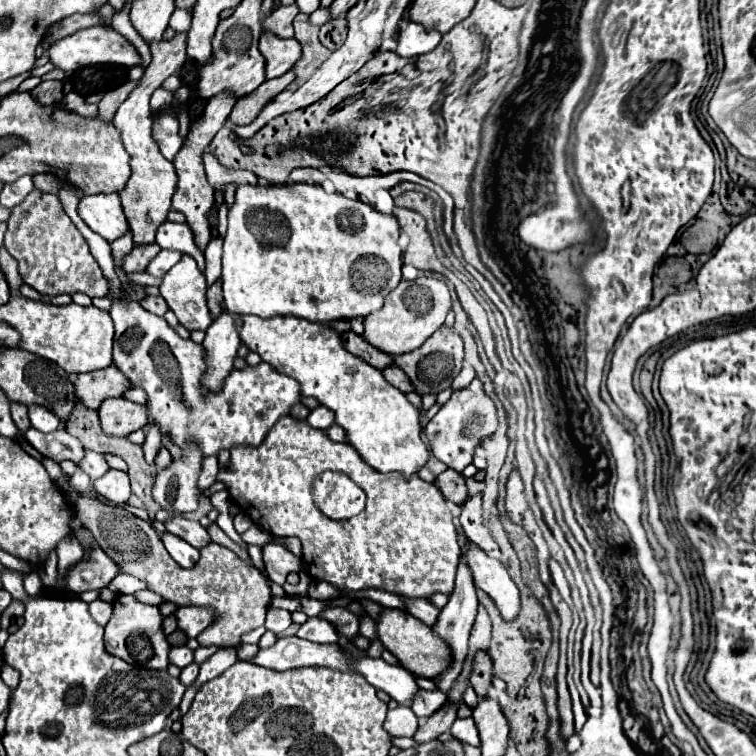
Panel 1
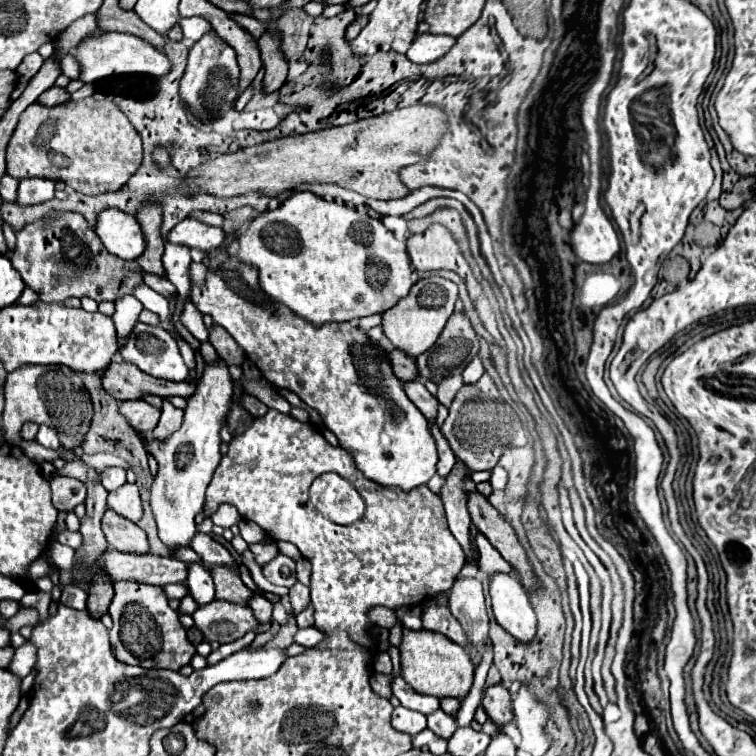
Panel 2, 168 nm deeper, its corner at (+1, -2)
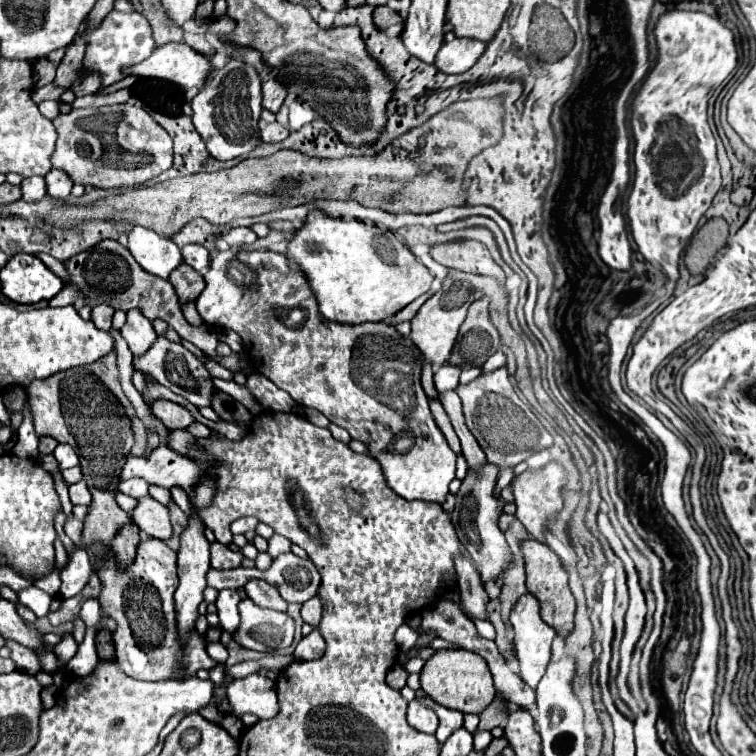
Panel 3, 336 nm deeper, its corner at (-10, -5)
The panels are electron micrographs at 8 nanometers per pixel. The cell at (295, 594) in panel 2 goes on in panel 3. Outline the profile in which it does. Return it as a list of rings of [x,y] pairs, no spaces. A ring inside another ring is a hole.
[[[313,596],[311,600],[307,600],[307,604],[303,604],[303,608],[301,608],[303,620],[305,620],[307,624],[311,624],[313,628],[319,626],[321,612],[323,612],[323,610],[321,610],[321,600],[319,600],[319,596]]]

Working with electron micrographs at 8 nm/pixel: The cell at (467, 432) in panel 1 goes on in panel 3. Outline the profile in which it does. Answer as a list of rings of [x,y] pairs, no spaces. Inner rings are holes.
[[[505,366],[495,372],[481,374],[469,384],[459,384],[455,392],[463,402],[467,426],[477,438],[479,446],[483,448],[491,464],[499,468],[517,466],[519,462],[527,460],[531,454],[539,450],[539,440],[545,428],[537,420],[537,416],[531,412],[531,408],[517,396],[513,384],[509,382],[509,374]]]

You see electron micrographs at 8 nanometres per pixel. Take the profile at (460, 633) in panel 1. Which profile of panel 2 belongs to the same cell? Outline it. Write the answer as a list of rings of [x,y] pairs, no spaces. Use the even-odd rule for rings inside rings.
[[[458,463],[450,471],[450,475],[446,477],[446,483],[442,487],[440,497],[444,501],[448,527],[450,527],[452,535],[456,537],[456,541],[460,543],[460,547],[466,555],[466,561],[478,563],[478,551],[476,551],[476,545],[474,545],[472,535],[470,535],[470,515],[466,509],[466,493],[468,491],[460,485],[464,471],[466,471],[466,467],[462,463]]]

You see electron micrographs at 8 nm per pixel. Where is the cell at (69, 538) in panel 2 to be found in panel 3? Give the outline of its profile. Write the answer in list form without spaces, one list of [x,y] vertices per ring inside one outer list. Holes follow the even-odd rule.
[[[69,516],[67,522],[65,522],[65,532],[75,544],[81,542],[81,530],[83,530],[83,522],[79,518],[75,518],[75,516]]]

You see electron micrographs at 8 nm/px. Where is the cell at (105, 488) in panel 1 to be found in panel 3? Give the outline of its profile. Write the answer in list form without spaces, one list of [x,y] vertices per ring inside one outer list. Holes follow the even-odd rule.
[[[151,496],[139,500],[139,506],[131,512],[131,518],[145,534],[153,538],[169,540],[173,534],[169,510],[163,504],[159,504],[157,500],[153,500]]]

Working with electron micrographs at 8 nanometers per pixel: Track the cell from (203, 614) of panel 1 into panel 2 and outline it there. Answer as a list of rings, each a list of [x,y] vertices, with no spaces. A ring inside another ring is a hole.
[[[212,601],[208,605],[200,605],[194,613],[194,627],[204,635],[204,641],[220,641],[230,643],[234,639],[240,639],[246,631],[256,629],[268,631],[270,625],[256,623],[252,609],[248,605],[232,605],[228,601]]]

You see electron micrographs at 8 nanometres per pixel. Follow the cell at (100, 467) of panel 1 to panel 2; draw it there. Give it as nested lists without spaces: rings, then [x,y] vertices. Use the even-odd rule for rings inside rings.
[[[108,467],[104,473],[102,473],[102,485],[112,491],[112,489],[118,489],[120,485],[126,483],[126,473],[124,469],[120,467]]]

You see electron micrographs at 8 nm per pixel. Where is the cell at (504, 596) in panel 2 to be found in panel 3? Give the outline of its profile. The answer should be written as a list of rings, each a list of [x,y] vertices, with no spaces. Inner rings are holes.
[[[531,594],[523,596],[523,598],[513,606],[513,610],[511,610],[511,624],[513,624],[513,632],[515,632],[513,646],[515,646],[517,660],[519,660],[519,674],[521,674],[521,678],[523,678],[531,688],[537,688],[537,684],[539,684],[539,680],[543,678],[545,668],[547,668],[547,664],[549,664],[549,658],[551,658],[551,642],[553,642],[553,636],[555,636],[557,632],[541,620],[539,602],[537,602],[535,596],[531,596]]]

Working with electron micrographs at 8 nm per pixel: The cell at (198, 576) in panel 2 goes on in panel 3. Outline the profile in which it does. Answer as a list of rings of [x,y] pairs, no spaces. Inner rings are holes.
[[[221,590],[219,598],[217,598],[217,616],[219,622],[223,626],[225,632],[229,632],[231,636],[237,632],[239,628],[239,610],[237,604],[241,602],[241,596],[237,594],[237,590]]]

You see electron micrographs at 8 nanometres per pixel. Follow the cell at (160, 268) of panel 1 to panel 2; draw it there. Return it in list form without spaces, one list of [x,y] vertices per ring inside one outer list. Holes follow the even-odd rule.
[[[166,245],[162,255],[162,265],[166,271],[168,281],[176,285],[178,289],[177,306],[173,315],[173,321],[179,334],[190,344],[193,350],[200,349],[200,342],[180,323],[180,313],[184,305],[184,299],[188,296],[190,281],[188,281],[188,265],[190,265],[190,249],[184,245]]]

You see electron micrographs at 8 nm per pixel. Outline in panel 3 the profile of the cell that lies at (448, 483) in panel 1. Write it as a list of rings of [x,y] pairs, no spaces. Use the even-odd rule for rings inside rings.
[[[535,540],[523,542],[523,554],[525,554],[525,568],[527,568],[527,588],[529,592],[539,600],[541,604],[541,616],[543,620],[557,630],[561,638],[567,638],[573,628],[573,614],[575,614],[575,598],[567,584],[567,572],[559,560],[559,556],[545,544]]]

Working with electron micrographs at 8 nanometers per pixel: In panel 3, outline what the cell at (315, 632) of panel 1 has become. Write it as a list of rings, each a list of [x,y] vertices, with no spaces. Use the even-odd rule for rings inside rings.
[[[313,630],[309,636],[305,636],[297,648],[295,648],[295,658],[297,660],[317,660],[325,652],[325,640],[319,630]]]

